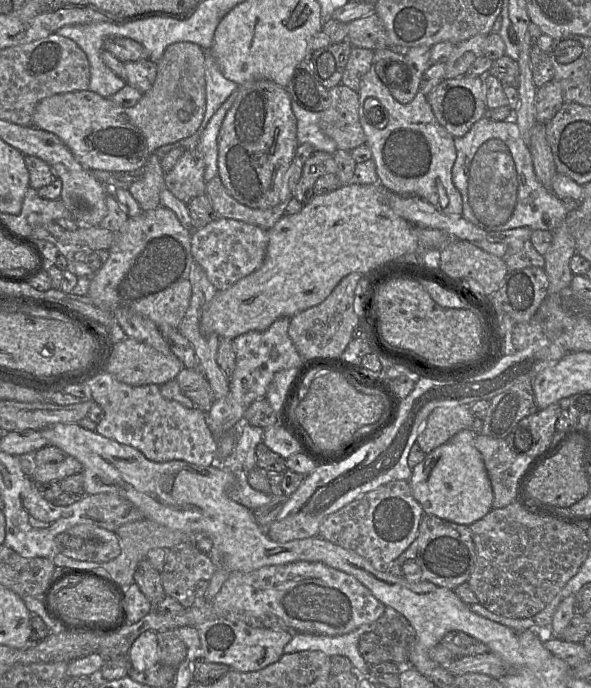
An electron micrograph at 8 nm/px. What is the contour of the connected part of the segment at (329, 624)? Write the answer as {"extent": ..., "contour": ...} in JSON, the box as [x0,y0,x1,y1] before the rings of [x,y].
{"extent":[211,561,386,636],"contour":[[[297,561],[284,565],[264,566],[251,572],[232,572],[219,593],[211,601],[215,611],[247,612],[260,617],[273,614],[297,633],[338,636],[378,622],[386,606],[354,576],[334,569],[322,562]]]}

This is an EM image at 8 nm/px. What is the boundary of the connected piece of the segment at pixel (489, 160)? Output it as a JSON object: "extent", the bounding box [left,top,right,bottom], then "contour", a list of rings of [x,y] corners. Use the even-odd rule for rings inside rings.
{"extent":[452,119,568,232],"contour":[[[479,119],[462,137],[454,139],[456,160],[452,181],[462,197],[462,216],[487,232],[521,227],[554,231],[568,211],[563,201],[536,178],[532,156],[515,121]]]}

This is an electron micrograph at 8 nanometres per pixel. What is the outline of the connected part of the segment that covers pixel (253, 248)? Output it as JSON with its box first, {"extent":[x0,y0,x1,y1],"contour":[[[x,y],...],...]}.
{"extent":[191,218,268,290],"contour":[[[220,218],[213,220],[204,228],[192,230],[191,253],[194,261],[203,268],[214,287],[217,290],[225,290],[262,266],[268,240],[268,232],[258,226]]]}

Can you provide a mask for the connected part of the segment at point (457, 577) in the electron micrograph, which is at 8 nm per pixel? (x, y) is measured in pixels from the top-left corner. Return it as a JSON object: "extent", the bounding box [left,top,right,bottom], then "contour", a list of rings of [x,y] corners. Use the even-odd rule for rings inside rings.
{"extent":[390,515,476,590],"contour":[[[425,515],[419,525],[418,535],[413,543],[390,565],[390,573],[397,577],[405,578],[407,581],[417,583],[428,581],[434,585],[450,590],[455,590],[459,585],[468,582],[475,566],[476,551],[468,526],[456,524],[434,515]],[[407,561],[413,561],[419,566],[419,571],[414,574],[404,574],[403,566]]]}

